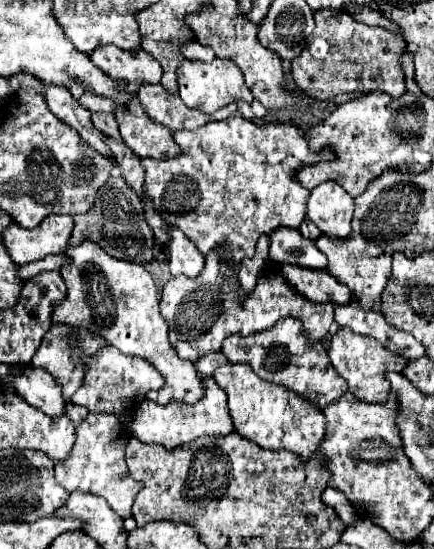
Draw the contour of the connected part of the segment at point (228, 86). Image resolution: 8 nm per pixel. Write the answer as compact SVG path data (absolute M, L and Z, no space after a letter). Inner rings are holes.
M215 58L209 64L183 60L181 66L177 68L177 88L179 88L179 98L185 102L187 108L195 108L205 114L213 114L215 110L233 102L235 98L243 98L245 102L253 102L253 96L243 82L241 70L235 66L233 60L225 60L225 58Z

